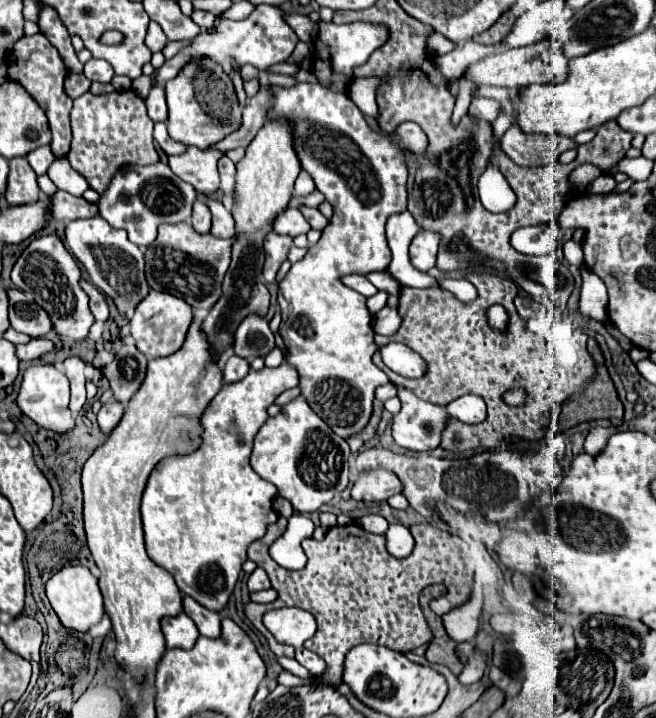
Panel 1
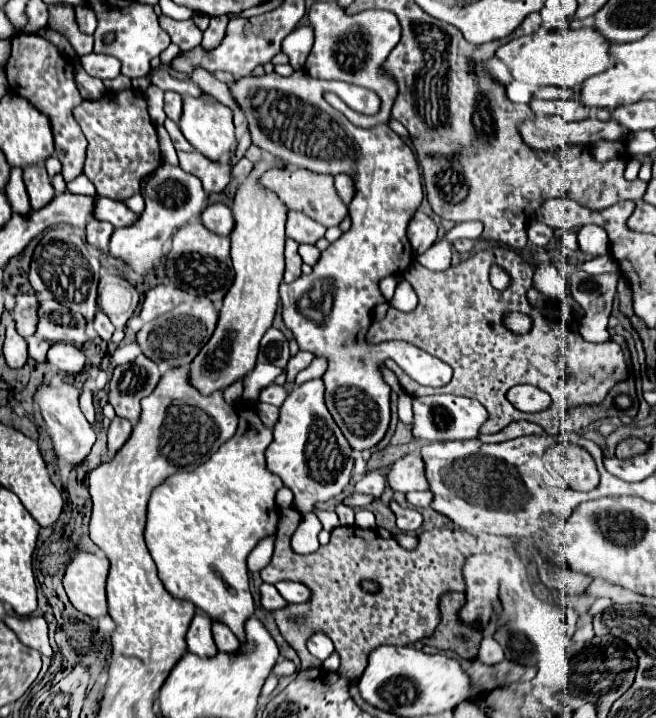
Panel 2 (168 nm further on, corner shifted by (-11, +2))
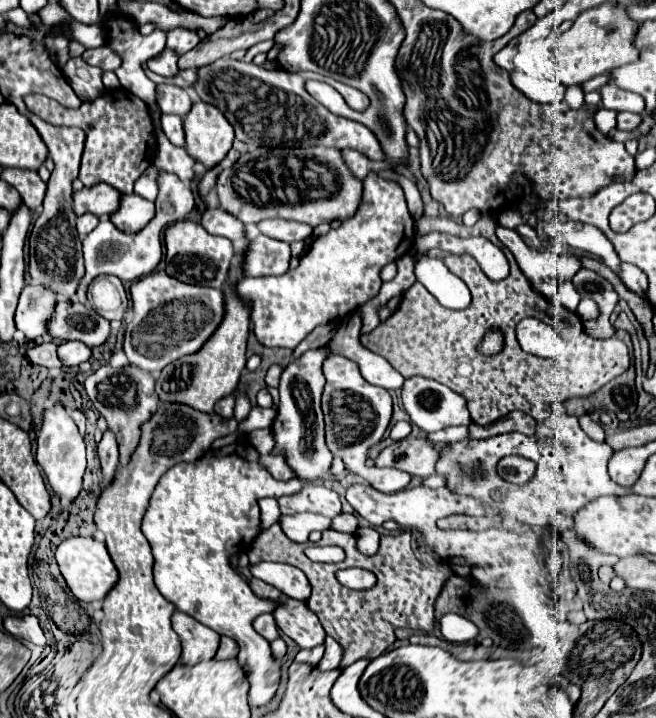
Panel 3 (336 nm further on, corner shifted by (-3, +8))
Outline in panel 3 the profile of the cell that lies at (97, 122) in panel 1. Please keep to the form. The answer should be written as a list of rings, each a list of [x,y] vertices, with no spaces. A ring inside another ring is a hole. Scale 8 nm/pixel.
[[[126,89],[106,91],[92,103],[82,103],[80,109],[64,109],[50,97],[28,95],[24,97],[28,111],[38,115],[50,125],[68,125],[80,127],[86,131],[86,147],[80,165],[80,181],[84,187],[96,183],[108,183],[120,193],[132,193],[134,181],[154,163],[156,157],[156,139],[152,137],[154,127],[146,109],[146,103]]]

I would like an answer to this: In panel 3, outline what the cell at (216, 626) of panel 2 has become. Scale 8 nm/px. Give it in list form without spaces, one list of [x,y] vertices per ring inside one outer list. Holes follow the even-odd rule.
[[[222,637],[222,641],[220,641],[220,649],[218,649],[218,653],[216,653],[216,659],[234,659],[234,657],[238,657],[238,645],[236,645],[236,641],[234,639],[230,639],[230,637]]]

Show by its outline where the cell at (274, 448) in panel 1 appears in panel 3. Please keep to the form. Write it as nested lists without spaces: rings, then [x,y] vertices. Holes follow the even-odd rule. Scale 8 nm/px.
[[[328,347],[310,349],[292,361],[280,375],[280,407],[278,415],[272,423],[274,439],[276,439],[276,453],[284,453],[288,465],[294,469],[298,479],[304,481],[318,481],[322,475],[328,473],[332,465],[332,453],[328,453],[324,441],[324,415],[320,409],[320,395],[324,389],[324,373],[322,361],[330,355]]]

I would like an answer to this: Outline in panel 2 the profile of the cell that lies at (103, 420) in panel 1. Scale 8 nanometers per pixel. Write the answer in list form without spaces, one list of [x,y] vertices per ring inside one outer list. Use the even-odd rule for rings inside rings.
[[[120,417],[112,419],[108,427],[108,449],[112,455],[126,443],[126,439],[130,437],[130,431],[132,431],[132,423],[128,423],[128,419],[120,419]]]

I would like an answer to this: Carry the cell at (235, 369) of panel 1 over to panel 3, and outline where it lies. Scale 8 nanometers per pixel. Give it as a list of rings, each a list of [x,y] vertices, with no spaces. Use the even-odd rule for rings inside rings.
[[[224,397],[222,401],[216,403],[216,413],[220,415],[220,419],[228,421],[230,417],[234,417],[234,397]]]

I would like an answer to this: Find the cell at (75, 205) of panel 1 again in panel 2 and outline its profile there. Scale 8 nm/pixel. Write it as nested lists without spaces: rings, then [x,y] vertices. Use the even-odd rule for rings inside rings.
[[[100,195],[94,197],[92,215],[100,221],[112,223],[114,227],[126,227],[126,225],[132,225],[138,219],[138,215],[132,213],[124,203],[114,201],[114,199],[106,199],[106,197],[100,197]]]

